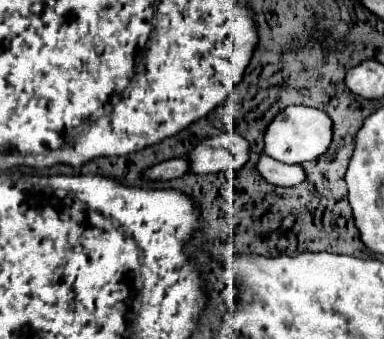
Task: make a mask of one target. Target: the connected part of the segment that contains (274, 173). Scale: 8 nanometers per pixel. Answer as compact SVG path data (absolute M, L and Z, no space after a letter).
M260 154L256 170L268 184L274 184L274 186L296 186L304 180L302 166L282 164L274 158L268 158L266 154Z

